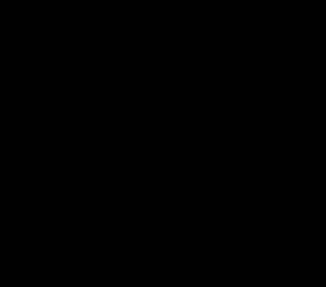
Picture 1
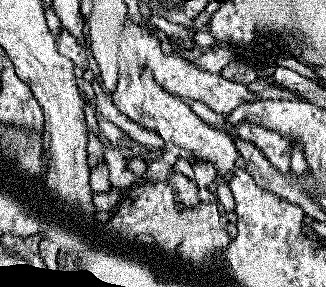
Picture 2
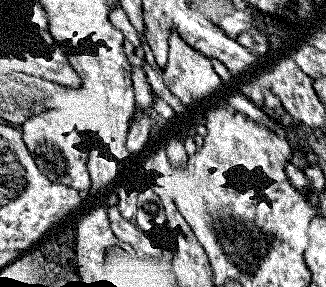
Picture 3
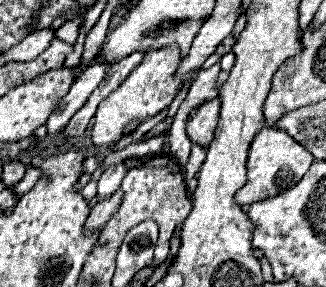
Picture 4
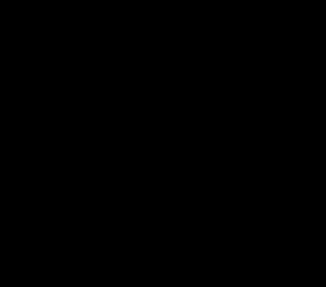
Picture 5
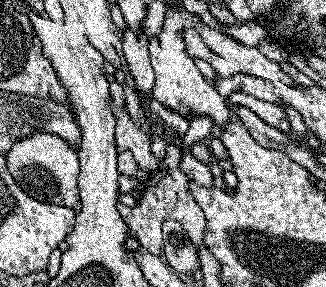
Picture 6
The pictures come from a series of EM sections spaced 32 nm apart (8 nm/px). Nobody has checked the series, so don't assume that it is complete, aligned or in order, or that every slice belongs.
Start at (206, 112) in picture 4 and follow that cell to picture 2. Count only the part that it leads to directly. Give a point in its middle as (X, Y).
(98, 177)

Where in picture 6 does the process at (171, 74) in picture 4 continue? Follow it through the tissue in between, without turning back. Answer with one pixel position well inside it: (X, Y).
(177, 83)

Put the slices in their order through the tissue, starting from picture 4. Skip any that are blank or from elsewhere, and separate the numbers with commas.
4, 3, 2, 6

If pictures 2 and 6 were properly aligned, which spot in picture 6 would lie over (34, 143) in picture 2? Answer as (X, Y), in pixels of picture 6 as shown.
(59, 111)

